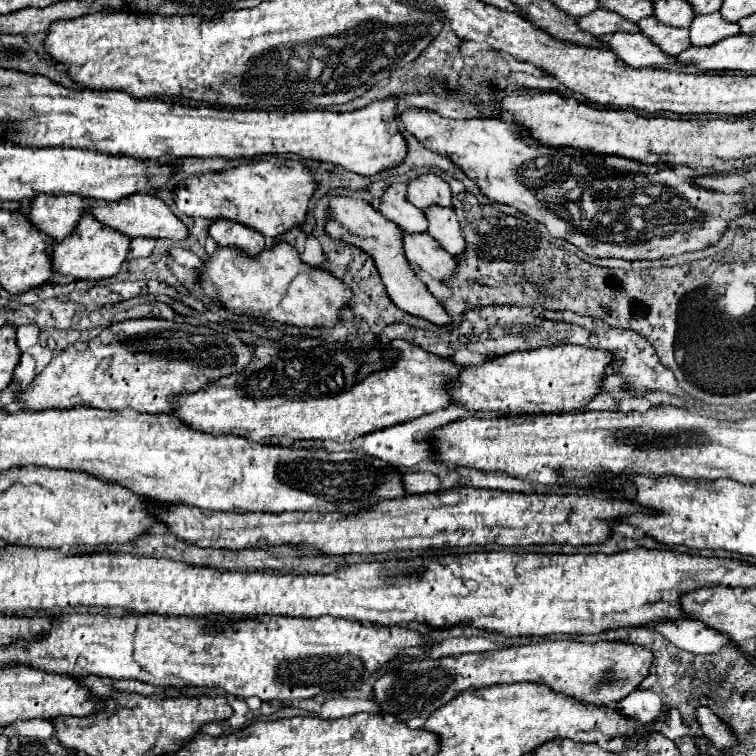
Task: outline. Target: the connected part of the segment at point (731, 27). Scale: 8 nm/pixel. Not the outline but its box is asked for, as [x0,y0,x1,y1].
[690,12,740,46]

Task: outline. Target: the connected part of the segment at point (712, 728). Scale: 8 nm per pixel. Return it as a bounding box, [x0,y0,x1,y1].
[698,708,736,750]

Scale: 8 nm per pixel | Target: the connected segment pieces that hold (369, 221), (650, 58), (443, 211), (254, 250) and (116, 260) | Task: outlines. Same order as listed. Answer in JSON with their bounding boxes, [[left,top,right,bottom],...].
[[326,196,452,326],[602,34,680,68],[424,208,466,256],[210,220,264,256],[54,214,130,280]]

